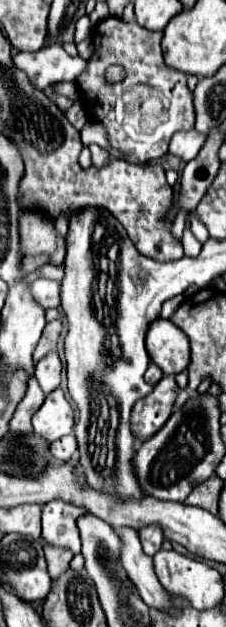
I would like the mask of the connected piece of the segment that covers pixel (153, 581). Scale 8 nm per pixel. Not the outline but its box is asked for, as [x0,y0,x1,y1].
[119,527,181,611]

